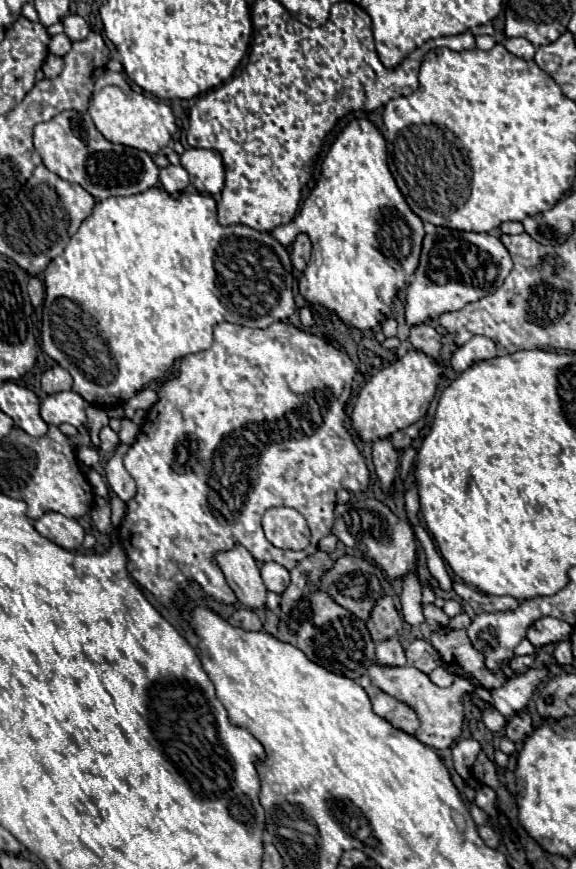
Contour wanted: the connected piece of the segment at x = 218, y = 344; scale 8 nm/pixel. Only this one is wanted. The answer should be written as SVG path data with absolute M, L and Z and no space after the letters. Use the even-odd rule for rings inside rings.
M221 322L215 326L213 330L213 346L197 352L197 354L189 354L181 360L181 372L177 378L169 380L161 390L159 390L159 400L157 404L153 404L149 408L149 416L145 420L145 424L141 426L141 432L137 436L137 442L129 448L129 452L123 458L125 470L131 474L131 478L137 484L137 494L125 502L125 518L121 520L121 524L117 526L117 540L123 546L125 554L127 554L127 570L129 574L145 588L149 590L157 602L165 608L171 608L175 602L175 596L185 590L191 582L197 582L203 592L227 606L233 606L237 602L233 590L229 588L215 556L219 552L227 552L233 550L235 546L245 546L251 556L259 562L277 562L281 566L285 566L287 570L293 570L297 566L297 562L301 562L305 556L313 554L317 550L317 542L319 538L327 536L331 532L333 526L333 510L335 510L335 492L343 486L341 482L353 482L353 492L361 492L369 486L369 470L365 466L365 460L361 458L357 446L353 444L349 432L345 430L343 418L345 418L345 404L351 396L351 386L353 386L353 378L357 374L357 366L353 364L353 360L341 352L339 348L335 348L333 344L329 344L327 340L321 340L317 336L305 334L299 328L285 324L285 322L277 322L271 324L269 328L263 330L253 330L253 328L245 328L245 326L237 326L237 324L229 324L229 322ZM273 506L293 506L297 512L301 512L311 528L311 544L301 552L293 552L293 550L281 550L281 548L273 548L273 544L267 542L261 522L259 518L263 516L265 510L273 508Z

